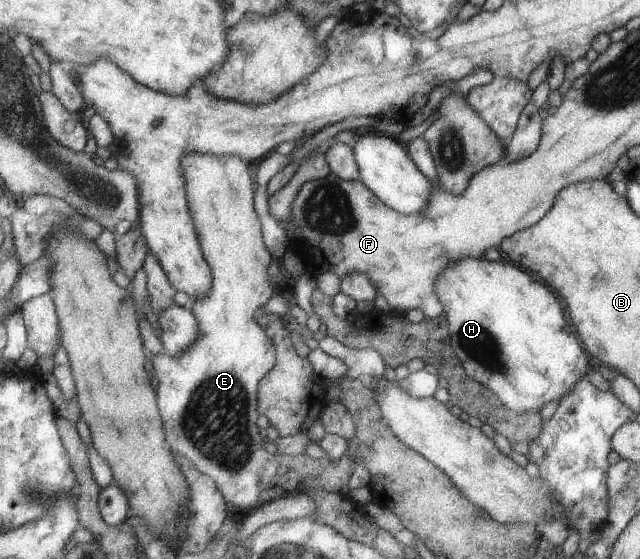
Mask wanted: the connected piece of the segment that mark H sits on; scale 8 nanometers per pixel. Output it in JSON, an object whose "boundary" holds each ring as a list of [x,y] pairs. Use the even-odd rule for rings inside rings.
{"boundary":[[[484,256],[452,261],[436,277],[435,293],[449,324],[452,348],[465,371],[477,383],[493,390],[515,413],[529,413],[551,400],[560,402],[590,372],[590,354],[576,336],[574,326],[566,320],[554,292],[512,261],[488,261]]]}

